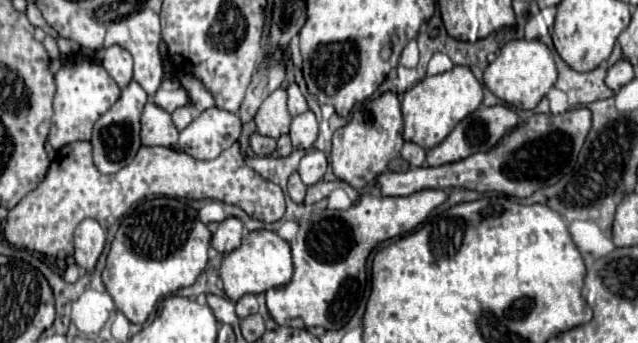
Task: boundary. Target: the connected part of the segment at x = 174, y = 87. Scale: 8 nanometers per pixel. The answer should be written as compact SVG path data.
M163 80L165 86L161 86L155 94L153 94L153 102L163 108L165 112L173 112L177 106L189 106L189 98L185 94L185 90L181 88L179 82L173 80Z

